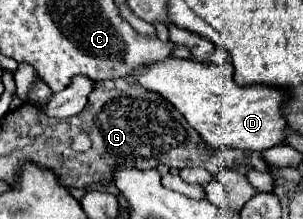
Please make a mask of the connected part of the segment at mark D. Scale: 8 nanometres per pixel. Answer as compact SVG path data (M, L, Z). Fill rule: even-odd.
M168 57L142 67L134 75L138 77L138 83L144 85L144 89L168 99L212 147L264 151L282 143L286 137L286 119L280 111L284 93L274 87L236 85L232 63L214 65Z

